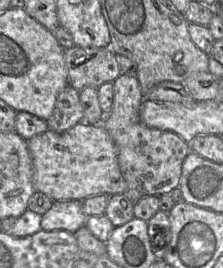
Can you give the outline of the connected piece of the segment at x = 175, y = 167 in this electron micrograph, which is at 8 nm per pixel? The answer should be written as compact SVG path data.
M121 73L113 82L114 100L111 111L104 116L103 127L113 139L116 149L118 164L121 173L127 183L128 196L136 202L146 196L168 195L173 189L179 187L182 164L189 154L190 145L179 135L160 129L146 126L140 118L140 107L145 100L144 91L141 88L136 76Z

